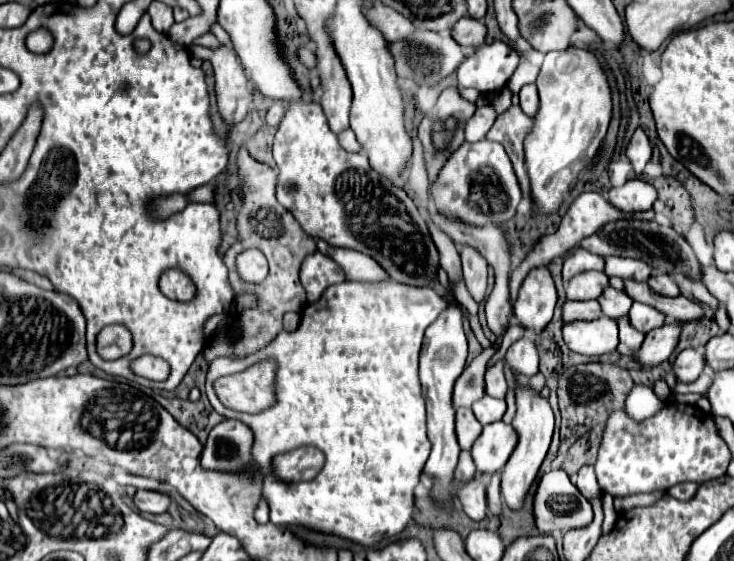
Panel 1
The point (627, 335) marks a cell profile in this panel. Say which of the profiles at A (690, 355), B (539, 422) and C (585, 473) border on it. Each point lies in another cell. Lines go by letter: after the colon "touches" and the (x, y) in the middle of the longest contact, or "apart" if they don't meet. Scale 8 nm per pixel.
A: apart
B: apart
C: apart

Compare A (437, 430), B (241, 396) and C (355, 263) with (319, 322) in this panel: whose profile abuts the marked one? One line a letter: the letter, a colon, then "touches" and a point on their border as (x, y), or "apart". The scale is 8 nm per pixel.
A: touches (422, 390)
B: touches (240, 372)
C: touches (366, 281)

